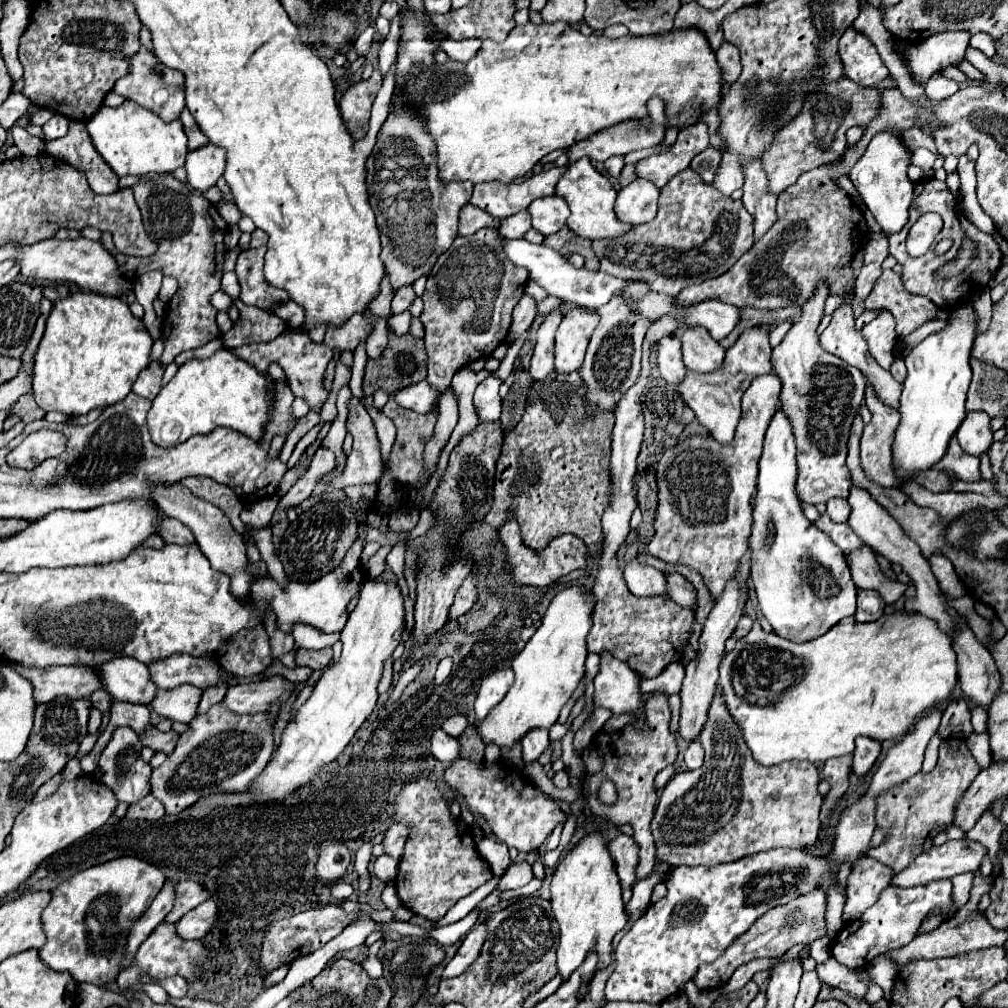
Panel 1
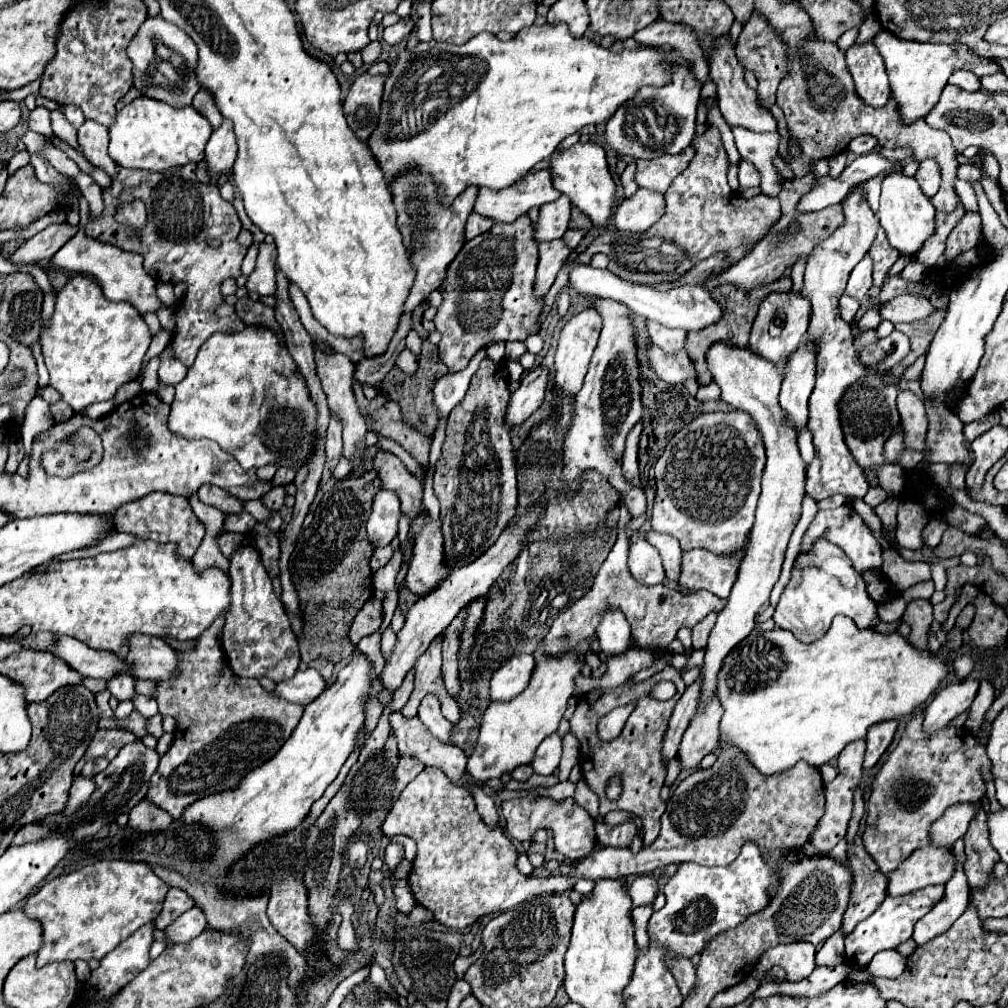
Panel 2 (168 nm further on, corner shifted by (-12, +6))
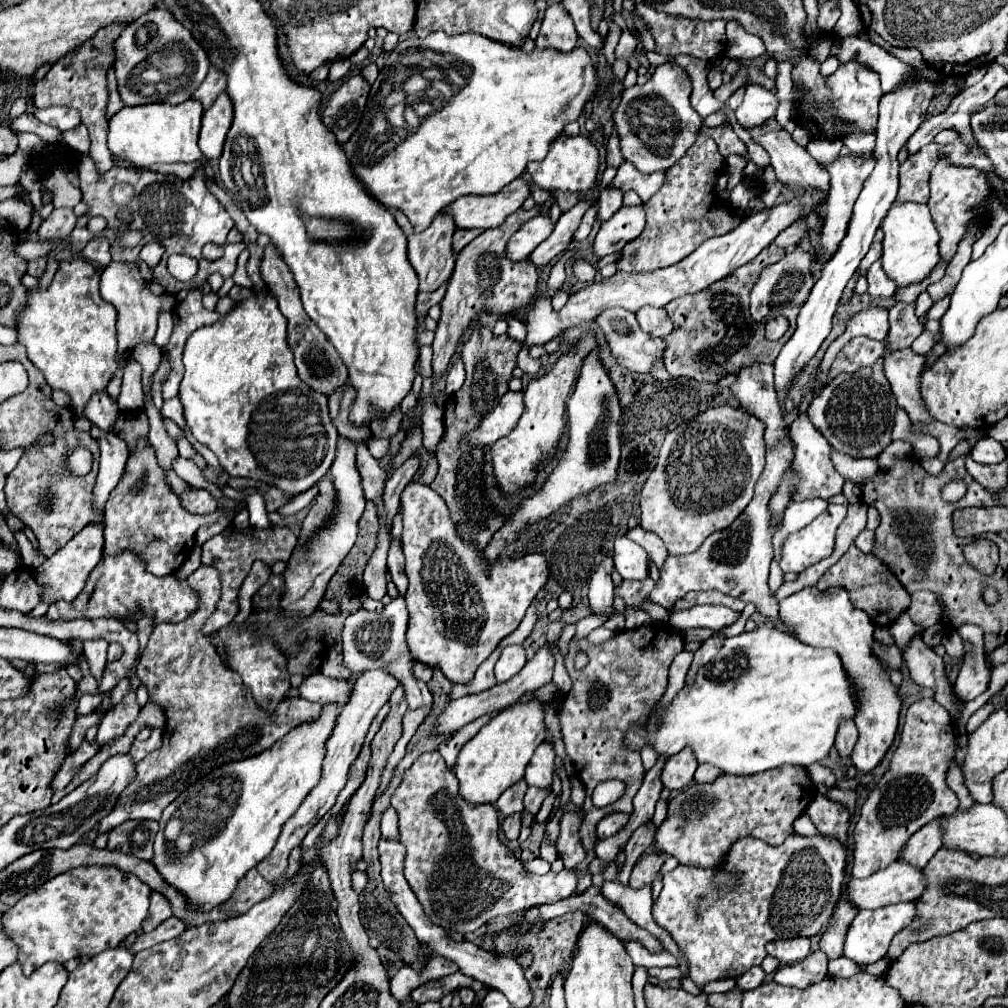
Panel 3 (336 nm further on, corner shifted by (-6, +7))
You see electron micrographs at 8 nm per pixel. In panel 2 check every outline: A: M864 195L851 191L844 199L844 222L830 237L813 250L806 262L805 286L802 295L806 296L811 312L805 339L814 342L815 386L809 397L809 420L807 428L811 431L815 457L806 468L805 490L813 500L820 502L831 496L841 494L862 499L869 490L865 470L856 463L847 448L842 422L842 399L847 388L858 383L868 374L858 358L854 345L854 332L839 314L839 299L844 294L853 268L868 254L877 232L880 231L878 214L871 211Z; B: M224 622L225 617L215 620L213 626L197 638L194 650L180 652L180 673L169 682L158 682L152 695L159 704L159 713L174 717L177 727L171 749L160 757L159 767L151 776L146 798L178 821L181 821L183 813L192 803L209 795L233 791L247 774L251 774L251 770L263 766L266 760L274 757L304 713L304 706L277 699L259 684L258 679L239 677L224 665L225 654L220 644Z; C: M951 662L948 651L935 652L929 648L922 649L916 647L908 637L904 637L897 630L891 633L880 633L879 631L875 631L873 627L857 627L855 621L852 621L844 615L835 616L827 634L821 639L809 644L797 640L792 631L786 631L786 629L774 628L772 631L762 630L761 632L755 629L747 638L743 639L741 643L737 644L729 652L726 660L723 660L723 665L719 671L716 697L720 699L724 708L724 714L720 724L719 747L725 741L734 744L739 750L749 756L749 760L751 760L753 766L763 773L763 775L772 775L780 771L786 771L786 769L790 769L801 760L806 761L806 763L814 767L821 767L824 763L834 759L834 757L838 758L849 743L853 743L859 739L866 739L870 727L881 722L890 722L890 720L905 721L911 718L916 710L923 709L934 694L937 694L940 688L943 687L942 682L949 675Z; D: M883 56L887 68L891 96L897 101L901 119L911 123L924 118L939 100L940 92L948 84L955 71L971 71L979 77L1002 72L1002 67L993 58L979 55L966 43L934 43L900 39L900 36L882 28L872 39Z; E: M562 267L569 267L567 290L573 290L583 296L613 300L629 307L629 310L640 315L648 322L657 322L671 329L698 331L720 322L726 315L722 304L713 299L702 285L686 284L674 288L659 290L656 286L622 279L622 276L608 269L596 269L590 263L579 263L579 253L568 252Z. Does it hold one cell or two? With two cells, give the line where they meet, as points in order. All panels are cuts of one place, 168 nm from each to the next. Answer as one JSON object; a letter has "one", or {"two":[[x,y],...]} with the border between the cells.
{"A":"one","B":"one","C":"one","D":"one","E":"one"}

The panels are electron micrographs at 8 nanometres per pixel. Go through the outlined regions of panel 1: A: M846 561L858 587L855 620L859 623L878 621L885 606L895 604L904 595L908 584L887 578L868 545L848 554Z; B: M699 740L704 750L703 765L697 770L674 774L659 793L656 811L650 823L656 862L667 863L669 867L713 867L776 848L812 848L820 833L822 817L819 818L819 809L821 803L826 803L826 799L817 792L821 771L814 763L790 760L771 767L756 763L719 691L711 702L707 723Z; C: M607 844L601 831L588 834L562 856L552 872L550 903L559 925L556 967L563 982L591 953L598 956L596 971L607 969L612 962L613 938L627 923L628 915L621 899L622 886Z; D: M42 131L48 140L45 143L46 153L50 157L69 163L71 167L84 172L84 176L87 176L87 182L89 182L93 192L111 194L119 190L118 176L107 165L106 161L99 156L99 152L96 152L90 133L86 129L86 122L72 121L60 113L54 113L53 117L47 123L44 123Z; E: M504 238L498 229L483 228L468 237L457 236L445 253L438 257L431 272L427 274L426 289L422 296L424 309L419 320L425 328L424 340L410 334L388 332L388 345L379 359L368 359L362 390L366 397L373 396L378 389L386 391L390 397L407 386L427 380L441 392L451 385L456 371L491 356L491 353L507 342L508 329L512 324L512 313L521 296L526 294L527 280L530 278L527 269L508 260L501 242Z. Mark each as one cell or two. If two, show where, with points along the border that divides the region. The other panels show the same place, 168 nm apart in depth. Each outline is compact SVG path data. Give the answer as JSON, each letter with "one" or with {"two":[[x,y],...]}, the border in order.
{"A":{"two":[[858,590],[863,588],[875,590],[886,604]]},"B":"one","C":"one","D":{"two":[[70,120],[67,131],[62,136],[48,140]]},"E":{"two":[[424,340],[423,344],[427,355],[426,379]]}}

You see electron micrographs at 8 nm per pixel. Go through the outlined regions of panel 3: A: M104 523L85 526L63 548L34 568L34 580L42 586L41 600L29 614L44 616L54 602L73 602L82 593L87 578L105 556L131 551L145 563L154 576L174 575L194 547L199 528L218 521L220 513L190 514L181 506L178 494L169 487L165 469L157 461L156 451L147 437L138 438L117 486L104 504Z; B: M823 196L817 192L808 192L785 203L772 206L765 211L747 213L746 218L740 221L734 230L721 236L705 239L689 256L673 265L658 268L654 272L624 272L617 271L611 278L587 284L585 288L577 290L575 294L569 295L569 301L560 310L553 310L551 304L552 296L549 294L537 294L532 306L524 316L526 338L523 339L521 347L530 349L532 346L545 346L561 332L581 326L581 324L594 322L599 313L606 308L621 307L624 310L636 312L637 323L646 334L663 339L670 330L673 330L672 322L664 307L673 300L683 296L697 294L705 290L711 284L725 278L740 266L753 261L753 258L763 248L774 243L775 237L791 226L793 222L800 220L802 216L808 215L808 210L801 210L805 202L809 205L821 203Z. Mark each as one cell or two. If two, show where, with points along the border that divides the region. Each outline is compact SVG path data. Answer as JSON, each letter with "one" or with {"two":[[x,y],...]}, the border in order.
{"A":{"two":[[104,523],[101,551],[104,556]]},"B":{"two":[[663,307],[643,305],[636,313]]}}

